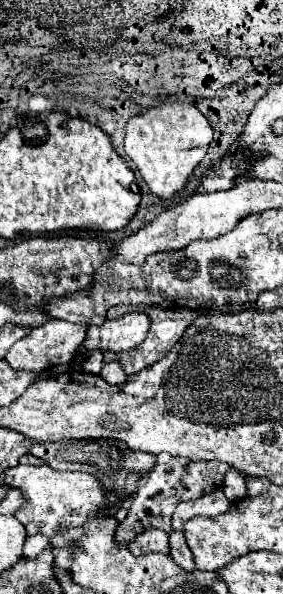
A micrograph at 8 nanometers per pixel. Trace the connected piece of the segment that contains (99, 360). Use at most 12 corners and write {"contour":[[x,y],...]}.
{"contour":[[89,353],[83,371],[99,375],[103,367],[103,353]]}

